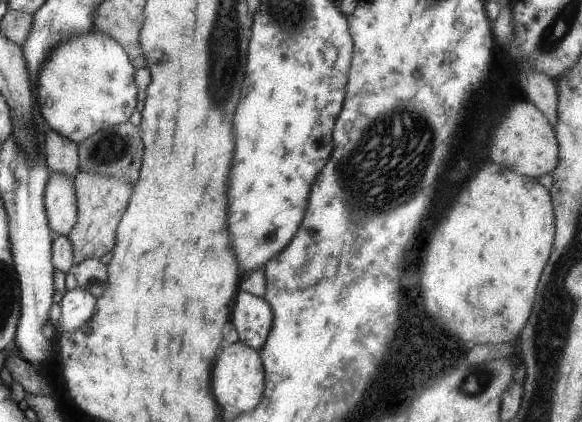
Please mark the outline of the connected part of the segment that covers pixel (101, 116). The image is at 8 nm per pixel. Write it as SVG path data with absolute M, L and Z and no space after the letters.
M100 32L60 40L36 78L37 109L49 130L76 145L86 136L126 123L136 106L134 68L122 46Z

